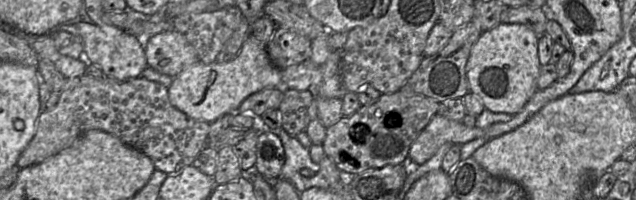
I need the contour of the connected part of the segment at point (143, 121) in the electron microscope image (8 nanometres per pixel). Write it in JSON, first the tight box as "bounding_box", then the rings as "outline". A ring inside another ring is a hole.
{"bounding_box":[16,73,210,174],"outline":[[[85,73],[79,77],[68,78],[60,92],[57,104],[51,109],[43,109],[39,115],[35,134],[19,156],[16,165],[22,169],[39,164],[71,146],[81,134],[88,130],[101,130],[116,136],[125,144],[145,153],[151,159],[155,169],[166,174],[173,174],[192,165],[195,158],[207,145],[210,124],[195,120],[172,106],[168,90],[169,88],[161,83],[147,80],[141,76],[135,79],[117,80],[107,76],[94,78]]]}

